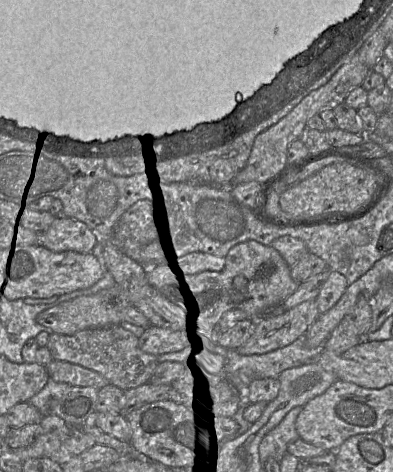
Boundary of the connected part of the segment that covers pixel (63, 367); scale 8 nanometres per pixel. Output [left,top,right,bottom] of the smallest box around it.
[46,361,107,390]

